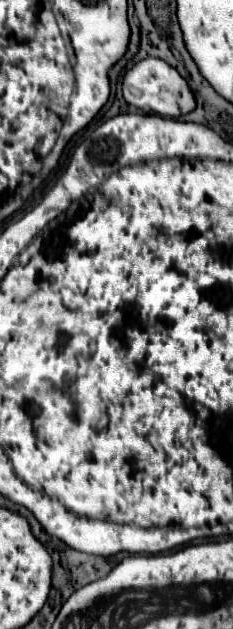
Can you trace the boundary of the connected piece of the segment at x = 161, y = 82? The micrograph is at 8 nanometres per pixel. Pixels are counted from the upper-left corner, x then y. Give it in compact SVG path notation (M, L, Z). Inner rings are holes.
M145 58L145 60L133 64L133 68L125 70L125 74L121 78L121 90L123 90L123 98L127 104L141 108L145 112L165 116L165 118L179 118L195 108L195 98L187 86L187 82L179 76L179 72L175 68L171 68L167 62L163 62L159 58Z

